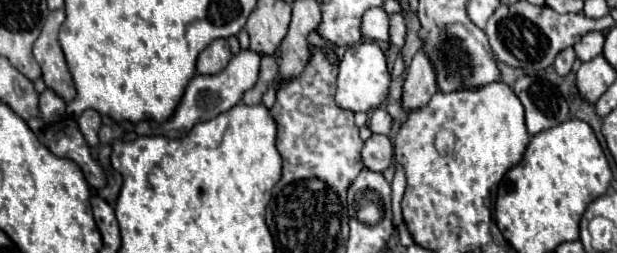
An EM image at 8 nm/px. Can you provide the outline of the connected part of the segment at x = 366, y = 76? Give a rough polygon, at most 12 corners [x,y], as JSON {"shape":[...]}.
{"shape":[[375,41],[339,63],[335,101],[369,113],[385,103],[391,75]]}

